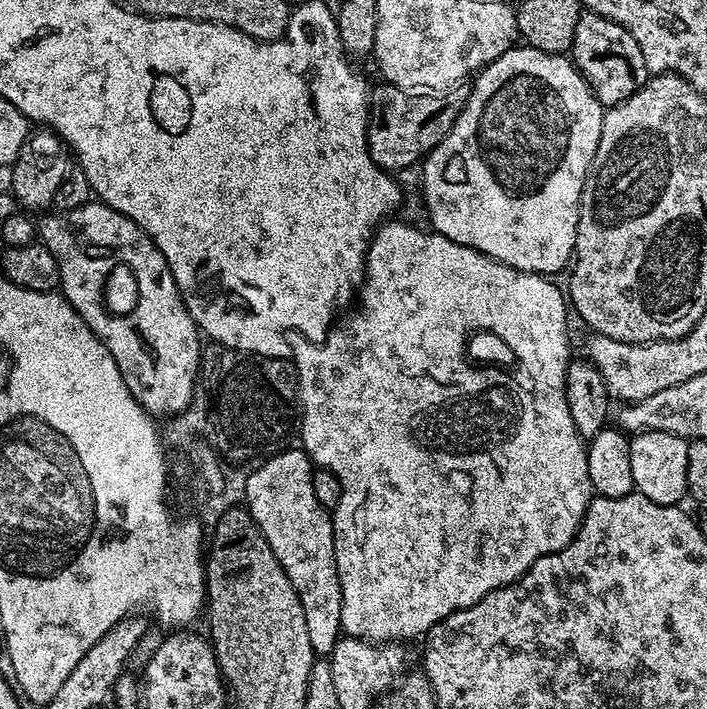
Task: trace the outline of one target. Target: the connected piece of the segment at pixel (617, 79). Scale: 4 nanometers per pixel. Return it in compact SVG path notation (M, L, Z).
M587 10L581 11L578 18L570 59L592 87L592 92L600 99L600 103L605 106L621 104L650 79L642 50L638 50L638 42L634 42L634 38L630 38L630 34L625 28L618 26L618 22Z

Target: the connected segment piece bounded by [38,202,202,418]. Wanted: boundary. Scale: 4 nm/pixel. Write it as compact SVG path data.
M103 202L95 203L84 204L81 208L72 208L69 212L53 211L51 214L48 214L53 214L53 216L45 215L43 217L45 220L41 219L39 221L39 239L48 247L50 254L54 254L54 258L58 262L58 270L60 271L59 291L64 299L68 301L69 306L83 318L86 326L90 326L92 333L104 343L106 350L110 350L110 354L122 374L122 382L126 382L126 390L130 390L130 394L134 394L134 398L144 408L145 412L153 418L176 415L176 417L179 417L191 406L193 396L198 392L196 375L200 372L200 340L202 341L202 333L197 328L194 318L190 318L190 314L186 310L184 300L181 298L180 291L176 285L176 279L174 274L170 274L170 266L166 262L162 250L158 250L154 241L126 214L114 210L109 204Z

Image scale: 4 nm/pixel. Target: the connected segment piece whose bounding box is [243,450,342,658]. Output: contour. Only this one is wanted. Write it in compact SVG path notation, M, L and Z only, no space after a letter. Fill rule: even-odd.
M285 450L275 456L267 457L253 471L249 471L243 503L252 515L252 521L260 527L260 533L270 542L270 550L278 558L286 578L294 586L300 599L302 610L306 614L306 630L310 630L310 646L320 658L331 657L334 646L342 638L342 590L334 558L334 534L329 509L323 508L314 495L312 469L314 467L307 454L302 450Z

